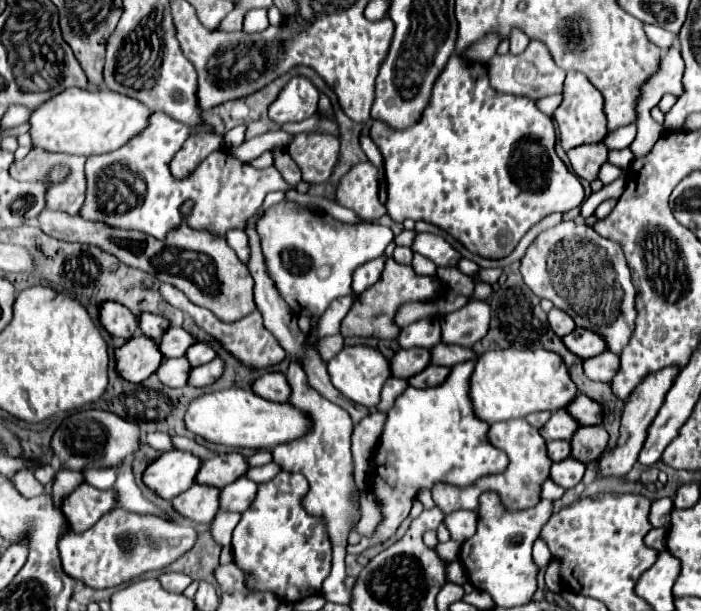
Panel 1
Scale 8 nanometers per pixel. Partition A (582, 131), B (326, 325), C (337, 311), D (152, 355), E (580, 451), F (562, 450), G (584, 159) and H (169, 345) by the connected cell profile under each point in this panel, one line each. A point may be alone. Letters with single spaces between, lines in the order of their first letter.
A
B C
D
E
F
G
H

